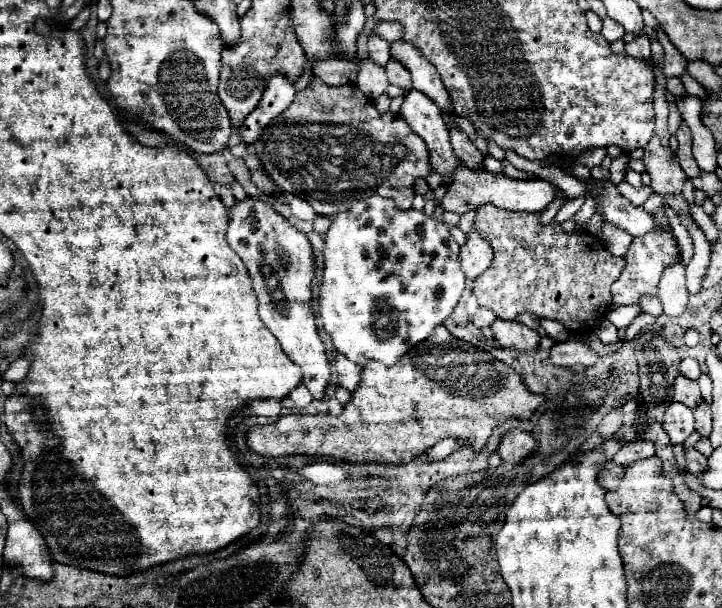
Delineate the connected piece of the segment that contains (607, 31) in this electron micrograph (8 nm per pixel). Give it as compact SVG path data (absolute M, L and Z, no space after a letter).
M604 18L604 28L602 28L602 36L608 40L608 42L616 42L616 40L620 40L622 36L624 36L624 28L622 28L622 24L618 24L616 20L612 20L612 18Z

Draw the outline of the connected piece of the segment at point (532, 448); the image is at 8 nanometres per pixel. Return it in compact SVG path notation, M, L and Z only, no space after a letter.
M512 430L502 438L498 454L510 464L522 464L528 456L536 452L536 448L536 440L530 434L522 430Z

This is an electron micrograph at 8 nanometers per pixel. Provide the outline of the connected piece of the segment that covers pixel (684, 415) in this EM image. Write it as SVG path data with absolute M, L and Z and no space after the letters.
M668 404L664 412L664 430L670 436L672 444L684 444L686 438L694 432L694 416L690 408L684 408L684 404Z

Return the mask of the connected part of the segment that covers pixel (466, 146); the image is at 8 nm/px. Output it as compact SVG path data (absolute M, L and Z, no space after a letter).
M450 128L450 136L452 136L454 152L460 156L460 160L464 160L464 164L470 170L482 170L484 168L484 158L478 152L478 148L468 140L468 136L462 130L452 130L452 128Z

